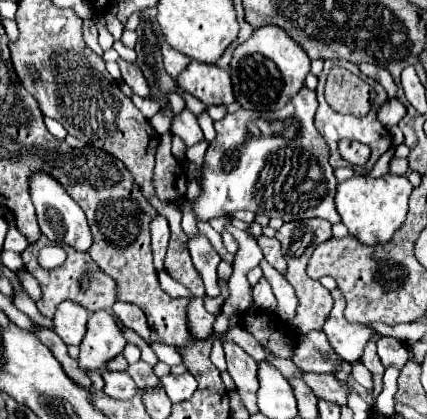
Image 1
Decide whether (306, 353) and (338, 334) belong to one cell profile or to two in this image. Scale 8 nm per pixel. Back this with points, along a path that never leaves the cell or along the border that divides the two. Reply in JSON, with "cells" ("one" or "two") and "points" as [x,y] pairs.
{"cells":"two","points":[[323,329],[330,345],[334,348],[334,353],[337,353],[338,357],[346,360],[346,363]]}

